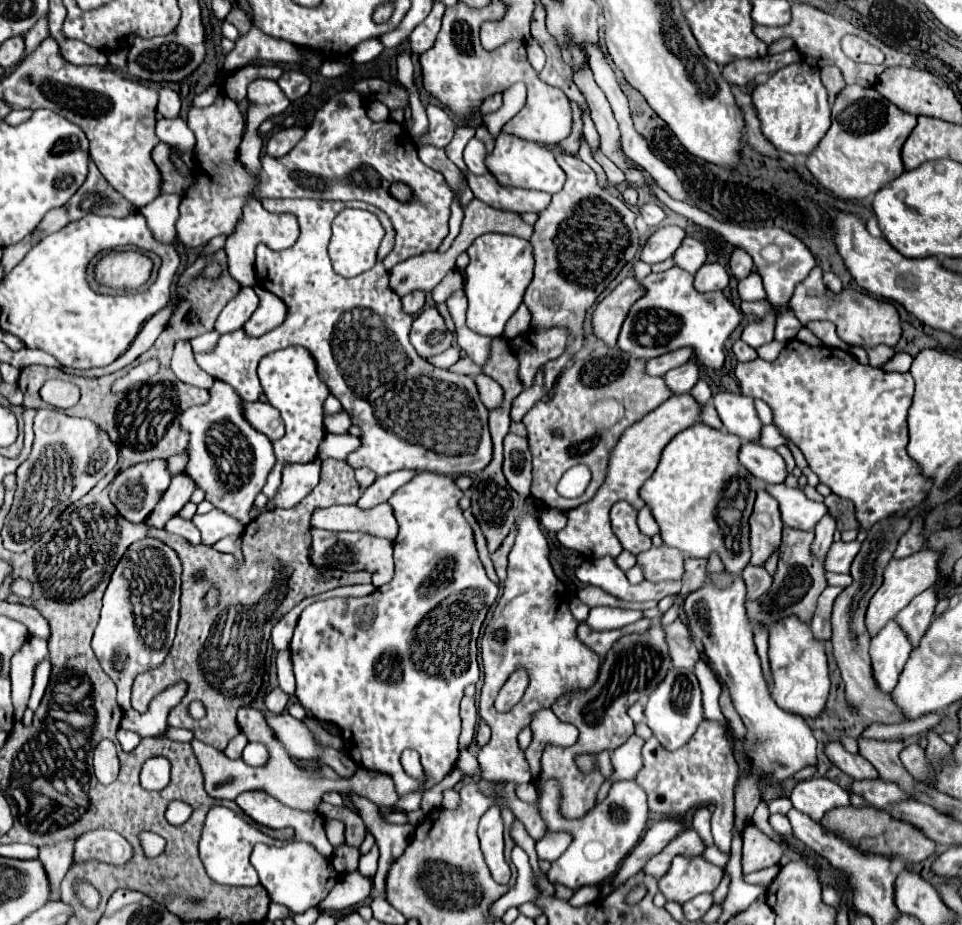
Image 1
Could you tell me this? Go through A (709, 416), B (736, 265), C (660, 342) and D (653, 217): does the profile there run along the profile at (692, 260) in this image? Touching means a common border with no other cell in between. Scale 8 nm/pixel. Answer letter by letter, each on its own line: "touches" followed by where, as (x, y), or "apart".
A: apart
B: apart
C: touches (684, 269)
D: apart

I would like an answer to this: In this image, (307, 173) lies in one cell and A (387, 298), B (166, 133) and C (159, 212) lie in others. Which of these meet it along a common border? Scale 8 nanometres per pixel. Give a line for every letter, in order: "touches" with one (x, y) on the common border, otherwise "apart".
A: touches (377, 207)
B: touches (192, 132)
C: touches (178, 217)

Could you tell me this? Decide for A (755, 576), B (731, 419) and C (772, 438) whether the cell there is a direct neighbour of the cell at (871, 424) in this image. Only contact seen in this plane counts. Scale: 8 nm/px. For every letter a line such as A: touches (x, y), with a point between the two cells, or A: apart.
A: apart
B: touches (747, 395)
C: touches (779, 431)

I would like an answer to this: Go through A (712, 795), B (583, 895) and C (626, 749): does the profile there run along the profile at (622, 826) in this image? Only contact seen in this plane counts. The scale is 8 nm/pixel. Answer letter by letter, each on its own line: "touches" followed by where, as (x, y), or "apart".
A: touches (645, 793)
B: touches (588, 885)
C: touches (623, 779)

